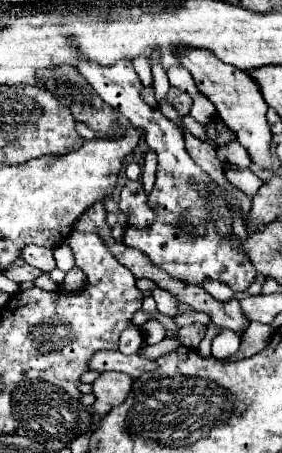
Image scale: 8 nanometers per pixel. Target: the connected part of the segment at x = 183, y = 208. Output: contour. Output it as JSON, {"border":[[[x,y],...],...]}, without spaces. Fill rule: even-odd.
{"border":[[[81,61],[77,65],[79,73],[89,81],[89,85],[97,91],[97,95],[107,101],[115,111],[123,113],[133,127],[143,129],[147,145],[159,155],[157,181],[149,193],[149,203],[155,209],[155,223],[149,229],[127,227],[123,243],[127,247],[139,249],[145,253],[153,265],[165,269],[169,275],[185,281],[201,285],[205,279],[215,279],[229,285],[235,291],[249,289],[251,281],[255,281],[255,269],[251,261],[241,253],[239,239],[223,239],[217,235],[215,225],[209,221],[209,203],[201,195],[201,187],[209,181],[209,175],[193,163],[185,149],[183,131],[169,121],[157,109],[151,109],[141,99],[141,81],[133,71],[131,61],[117,61],[117,65],[101,67],[89,61]]]}

